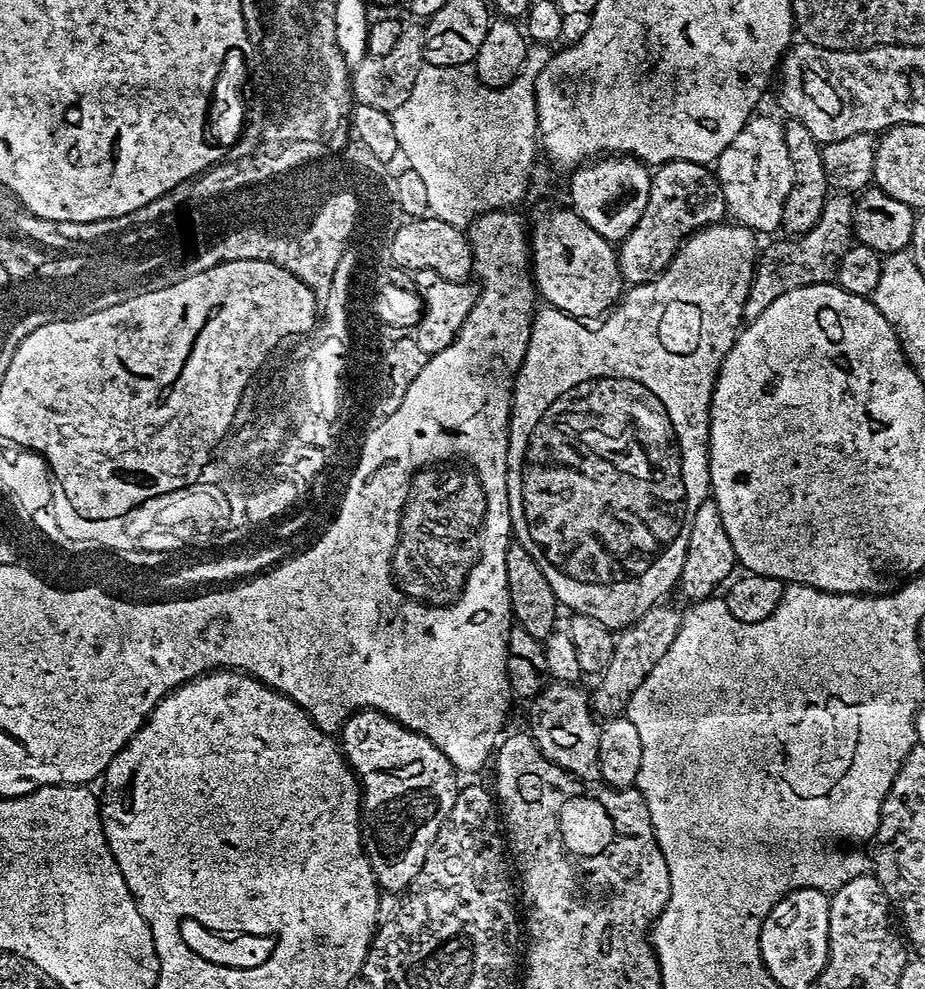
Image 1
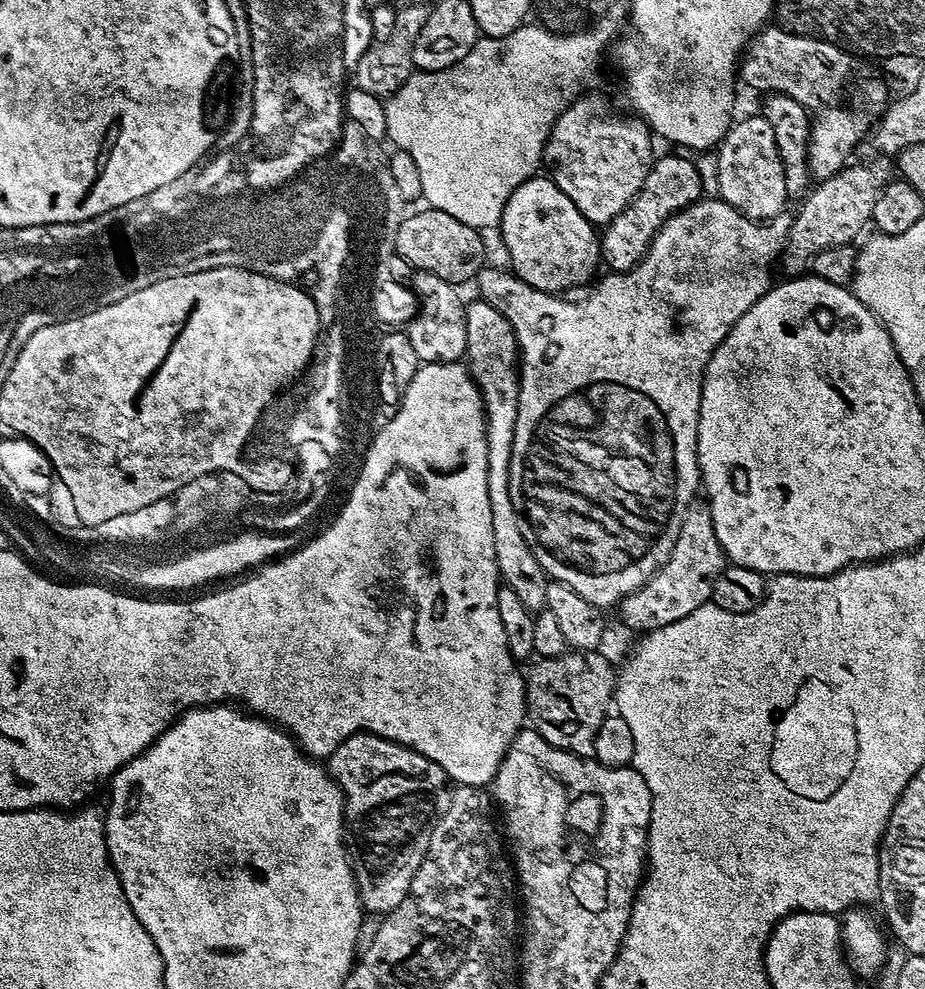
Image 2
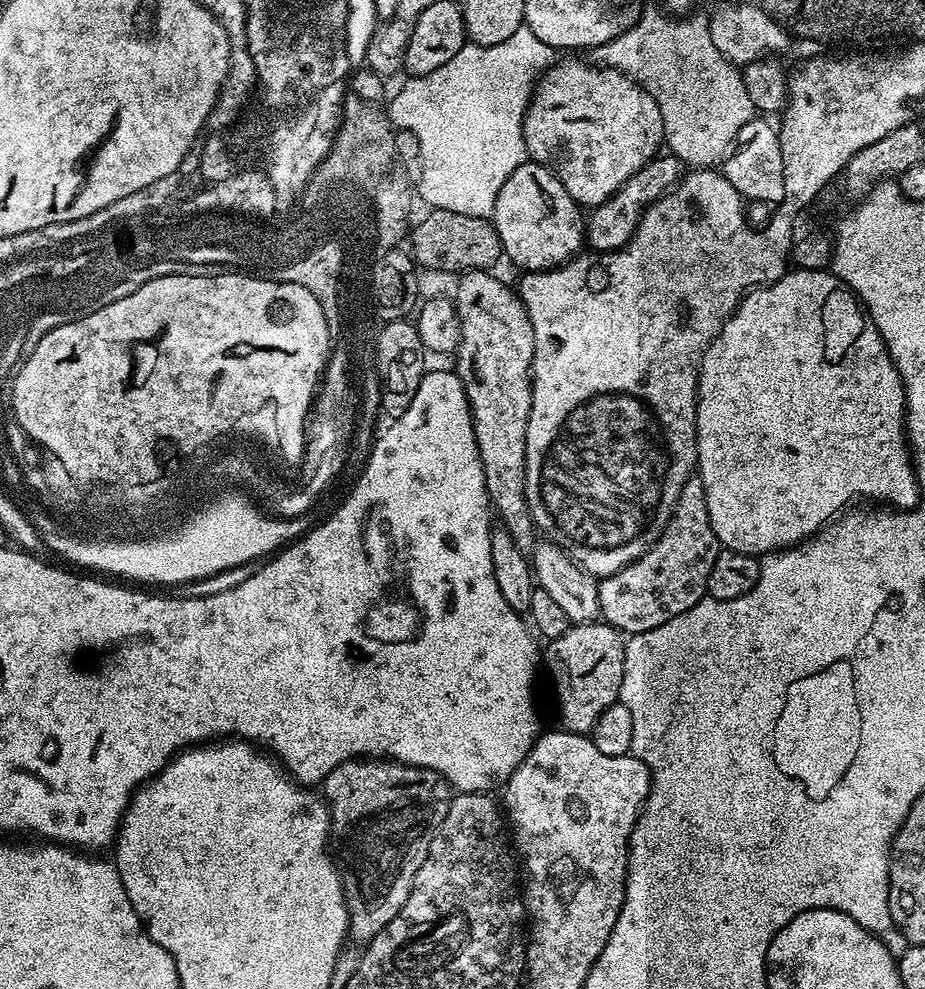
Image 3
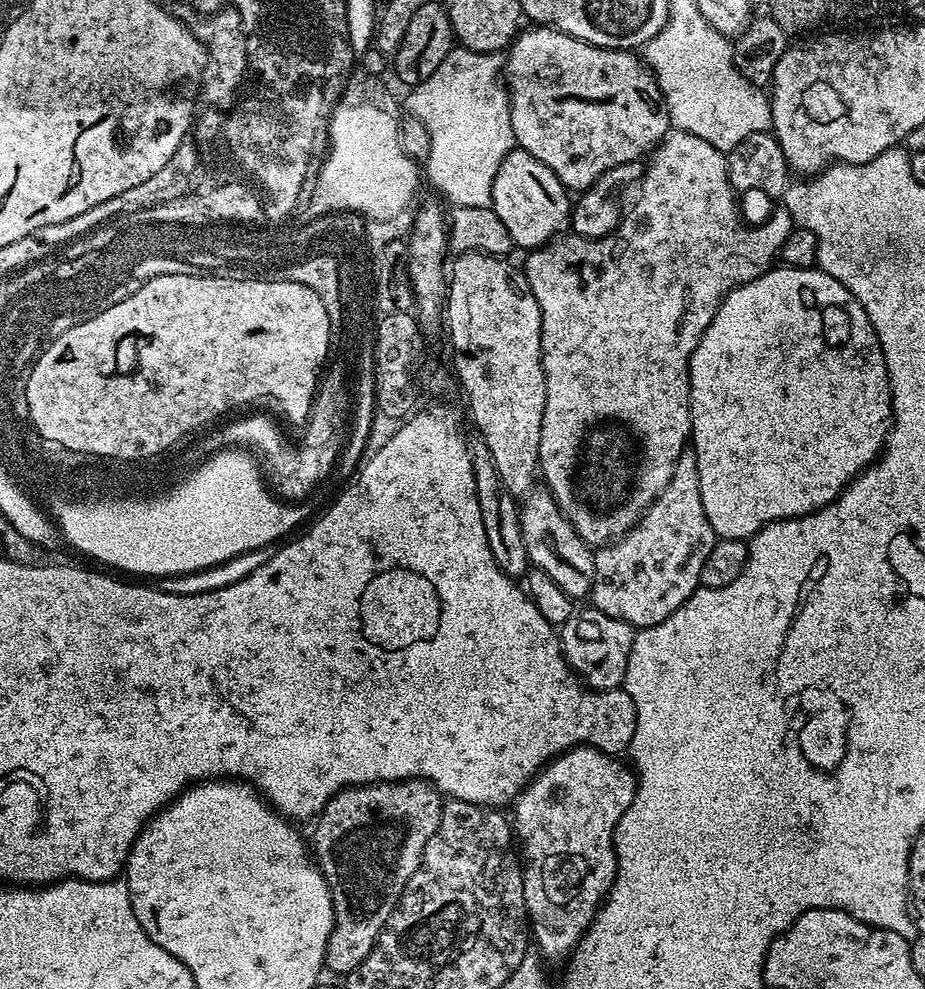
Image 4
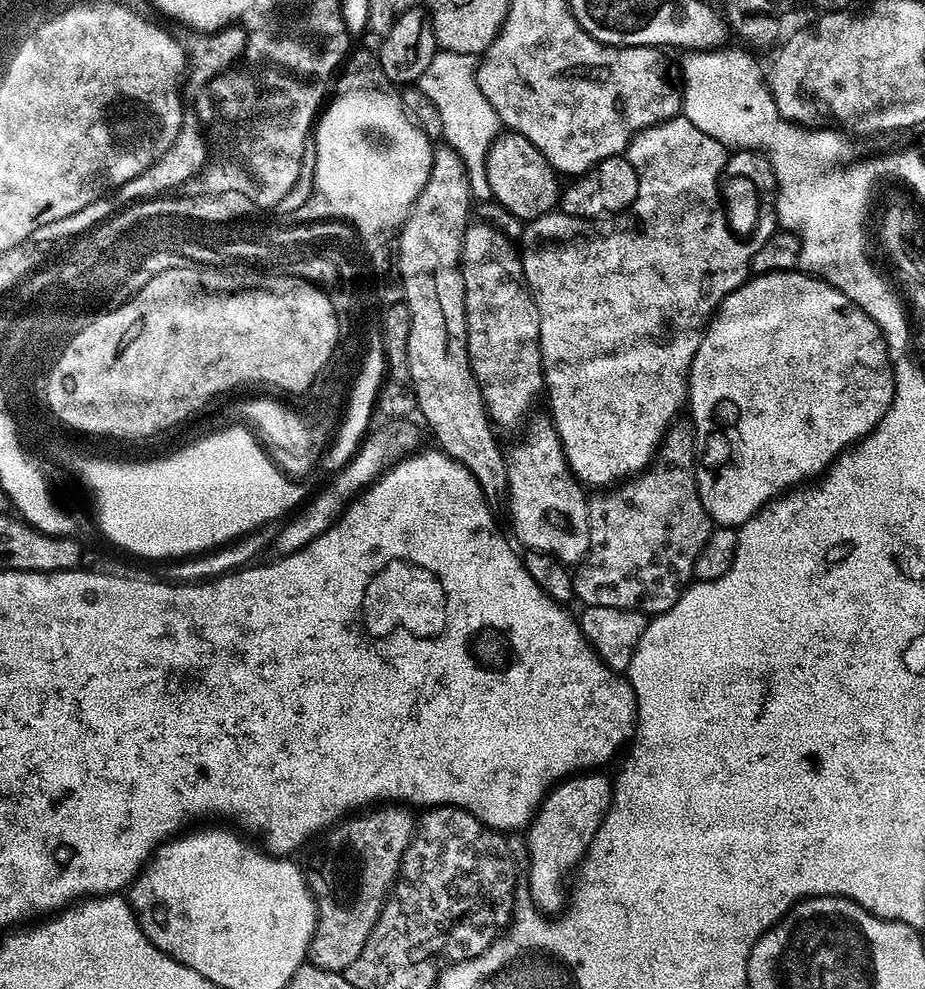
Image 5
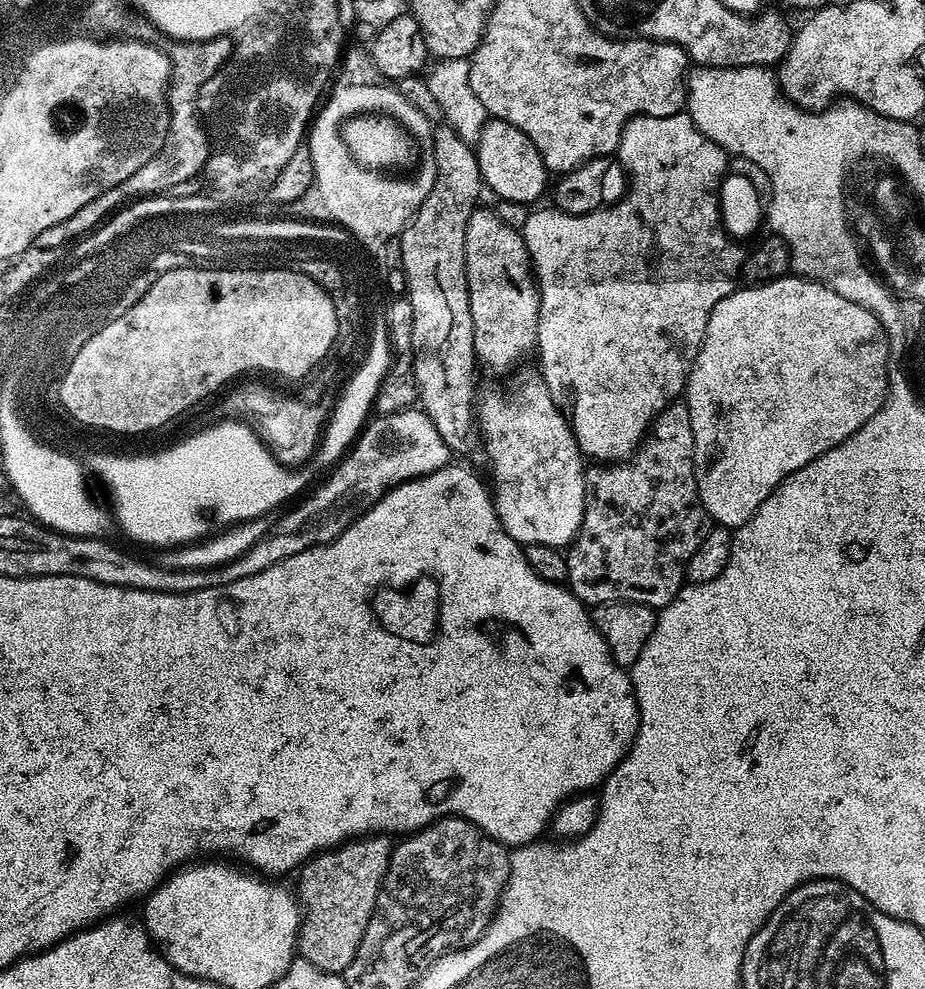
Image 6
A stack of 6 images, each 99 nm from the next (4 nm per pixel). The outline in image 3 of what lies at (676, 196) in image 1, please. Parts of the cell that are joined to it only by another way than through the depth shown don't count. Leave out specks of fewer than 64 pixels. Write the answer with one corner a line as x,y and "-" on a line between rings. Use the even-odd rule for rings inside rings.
671,154
657,155
638,174
634,174
606,202
595,205
586,216
586,244
594,252
613,252
630,242
642,214
659,200
682,175
682,162

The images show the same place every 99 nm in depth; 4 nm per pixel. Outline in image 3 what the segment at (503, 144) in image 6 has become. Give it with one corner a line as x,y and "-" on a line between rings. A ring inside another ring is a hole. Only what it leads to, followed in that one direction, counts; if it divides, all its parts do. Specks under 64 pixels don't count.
535,162
520,164
502,182
490,221
501,240
503,255
512,259
520,270
542,272
554,268
572,259
586,244
586,220
581,205
562,186
551,167

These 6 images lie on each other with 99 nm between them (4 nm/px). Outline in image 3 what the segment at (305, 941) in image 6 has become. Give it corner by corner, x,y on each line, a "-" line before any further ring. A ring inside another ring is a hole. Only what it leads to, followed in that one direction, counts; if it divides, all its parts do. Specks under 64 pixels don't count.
357,758
342,762
322,781
323,788
323,799
330,805
330,855
336,865
336,871
340,873
340,881
342,882
344,901
348,911
348,936
351,939
354,938
361,940
361,942
367,942
373,940
387,926
390,918
394,918
394,914
398,914
398,910
402,910
402,906
412,889
414,878
426,858
432,836
436,833
436,828
442,822
442,818
446,818
446,810
448,809
449,802
452,801
454,792
448,781
434,770
419,768
413,764
400,764
397,760
387,758

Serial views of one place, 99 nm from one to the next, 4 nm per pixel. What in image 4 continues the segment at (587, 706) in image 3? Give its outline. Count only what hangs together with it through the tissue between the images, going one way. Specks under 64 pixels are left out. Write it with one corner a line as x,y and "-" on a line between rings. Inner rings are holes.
585,606
581,612
579,609
571,620
559,625
558,635
560,649
564,652
569,668
587,687
599,690
623,685
630,658
630,646
636,637
632,625
618,618
610,618
610,614
602,614
602,610

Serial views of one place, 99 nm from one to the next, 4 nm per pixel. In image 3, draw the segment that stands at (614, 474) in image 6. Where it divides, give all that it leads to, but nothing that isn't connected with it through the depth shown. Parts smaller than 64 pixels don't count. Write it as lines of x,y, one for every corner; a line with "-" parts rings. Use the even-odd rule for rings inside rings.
693,474
682,486
672,517
652,547
633,564
599,581
598,606
603,623
621,634
635,634
654,630
654,626
662,626
662,622
690,610
705,599
710,570
720,551
720,539
714,534
714,526
710,526
710,510
706,510
702,478

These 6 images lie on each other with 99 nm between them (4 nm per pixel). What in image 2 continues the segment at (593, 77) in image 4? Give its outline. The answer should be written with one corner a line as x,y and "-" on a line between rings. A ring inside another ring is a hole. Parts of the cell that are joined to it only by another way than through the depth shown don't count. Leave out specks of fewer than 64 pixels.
581,95
561,112
544,147
543,163
558,190
593,226
609,224
642,190
654,163
653,133
635,115
615,116
600,96

